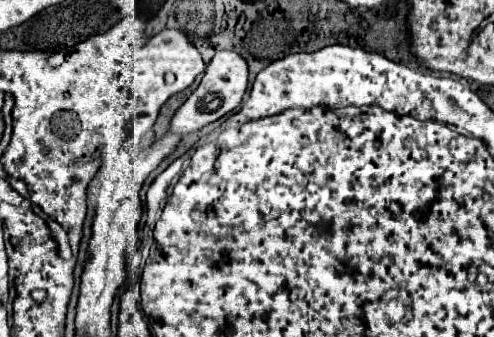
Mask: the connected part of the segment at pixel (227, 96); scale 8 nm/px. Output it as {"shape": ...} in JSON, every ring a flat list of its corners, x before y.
{"shape":[[220,51,214,55,214,59,208,63,206,73,198,85,198,89,184,101,184,105,176,111,172,123,170,123,170,131,180,133,180,135,188,135,192,131,202,129,208,123,214,123,216,119,228,115,230,111,234,111,248,87,248,63,246,59,236,53,236,51]]}

